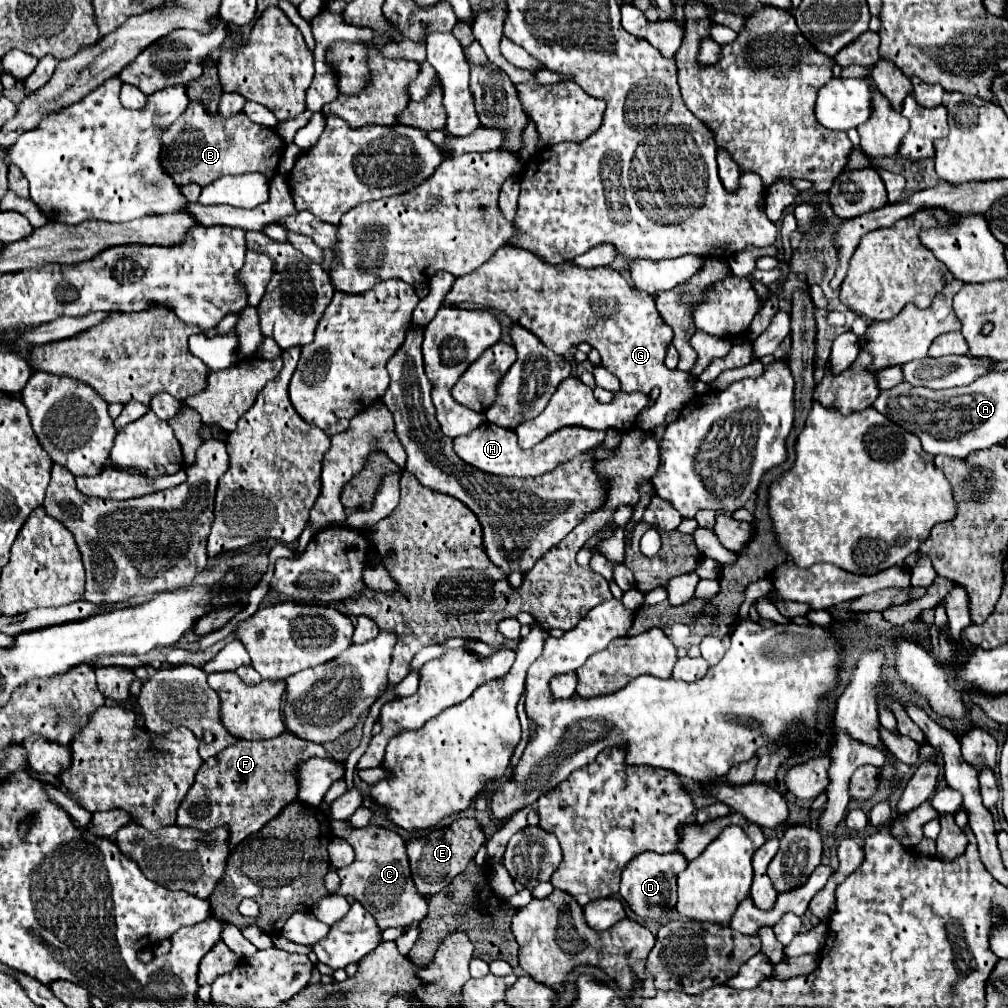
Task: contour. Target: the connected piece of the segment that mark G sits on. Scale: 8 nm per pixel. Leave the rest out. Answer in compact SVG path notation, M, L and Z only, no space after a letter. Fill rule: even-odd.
M504 246L488 262L476 268L476 272L456 278L452 290L444 298L446 306L454 302L476 302L482 306L494 306L498 310L504 310L516 324L536 334L542 340L542 344L550 348L554 354L566 354L572 346L580 342L588 342L600 352L602 366L620 380L622 392L638 390L650 394L650 390L658 386L662 390L664 414L668 410L680 410L692 396L695 396L696 382L688 372L668 370L664 366L666 346L670 344L670 328L660 318L652 296L630 288L630 284L610 266L598 266L592 270L572 266L568 262L558 266L546 266L530 250Z

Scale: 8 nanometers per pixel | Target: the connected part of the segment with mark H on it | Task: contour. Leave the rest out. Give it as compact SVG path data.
M484 422L480 424L476 430L472 430L468 436L458 436L454 438L454 452L470 466L488 472L488 474L496 474L496 476L518 476L518 478L536 478L542 476L550 470L554 470L558 464L572 460L574 456L596 448L598 444L604 442L604 432L602 430L590 430L590 428L580 428L580 426L564 426L560 430L556 430L552 436L548 436L546 440L542 440L540 444L536 444L530 450L520 448L518 444L518 436L514 430Z

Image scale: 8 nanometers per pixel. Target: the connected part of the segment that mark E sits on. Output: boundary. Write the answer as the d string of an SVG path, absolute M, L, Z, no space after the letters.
M466 818L466 820L454 820L446 828L436 828L424 836L410 838L408 840L408 858L410 858L410 868L412 868L412 880L422 896L432 896L446 888L454 876L464 872L468 860L472 860L478 852L478 848L484 842L484 832L482 826L478 824L476 818Z

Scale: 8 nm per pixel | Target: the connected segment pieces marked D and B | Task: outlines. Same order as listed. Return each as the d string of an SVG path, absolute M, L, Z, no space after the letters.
M642 852L638 854L622 870L622 882L620 882L622 900L642 918L660 918L666 910L674 908L676 904L676 876L680 870L686 868L686 864L688 860L680 852L670 852L670 854Z
M190 102L182 116L164 134L164 156L160 160L176 184L182 186L196 182L204 188L222 176L248 172L258 172L272 182L284 148L286 144L274 128L252 122L244 112L226 120L220 116L210 118L200 102Z

